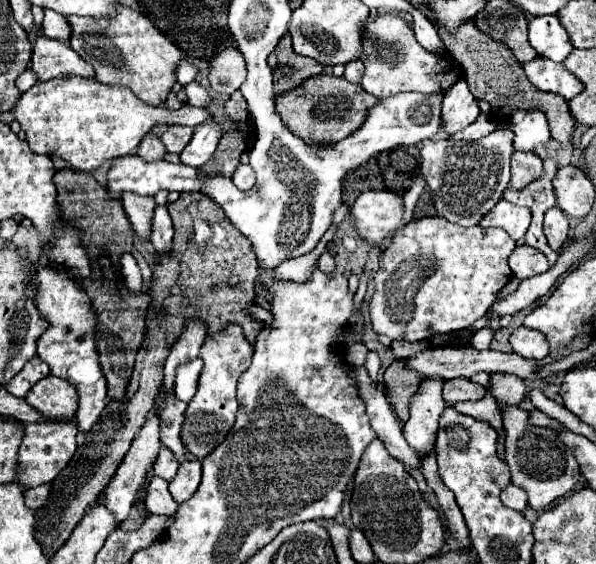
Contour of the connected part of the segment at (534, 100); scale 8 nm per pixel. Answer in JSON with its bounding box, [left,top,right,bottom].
[438,19,574,143]

